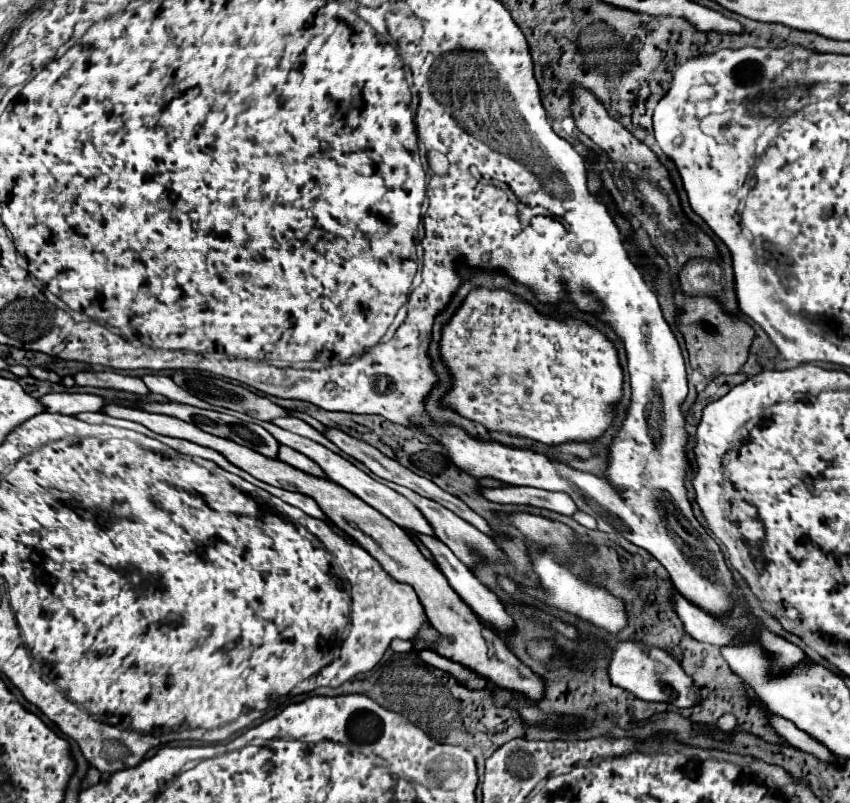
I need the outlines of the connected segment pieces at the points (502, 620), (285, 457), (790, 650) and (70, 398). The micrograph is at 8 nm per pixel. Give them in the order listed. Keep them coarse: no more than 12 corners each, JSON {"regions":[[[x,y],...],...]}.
{"regions":[[[405,529],[425,545],[459,597],[497,629],[513,627],[481,585],[437,537]],[[279,445],[281,461],[323,477],[319,465],[315,465],[303,453]],[[771,631],[761,633],[761,643],[777,655],[777,669],[805,659],[797,645]],[[47,393],[47,413],[99,411],[105,401],[87,393]]]}

